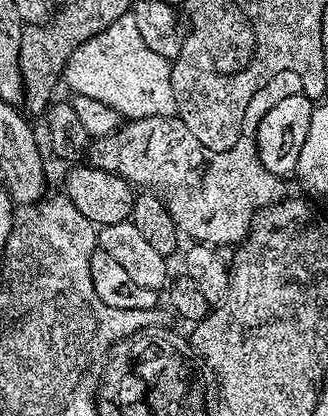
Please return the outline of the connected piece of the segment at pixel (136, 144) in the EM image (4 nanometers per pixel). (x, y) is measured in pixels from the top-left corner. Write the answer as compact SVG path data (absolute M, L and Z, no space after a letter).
M279 70L279 74L271 74L267 82L247 102L247 110L243 114L241 123L241 133L239 142L231 146L229 150L216 152L215 150L203 146L191 130L181 120L181 117L174 114L171 116L156 116L155 118L139 118L122 123L120 128L116 128L110 136L104 136L98 140L93 140L87 149L87 160L90 165L99 170L107 170L116 176L122 176L134 186L140 186L145 190L157 190L160 184L166 184L170 188L169 196L164 197L166 206L169 208L171 218L175 222L178 233L182 237L190 236L190 241L198 244L210 246L222 246L230 244L236 246L245 239L249 232L249 223L253 221L253 216L260 208L266 208L282 199L286 181L282 177L271 174L267 166L257 153L257 127L259 122L273 109L278 102L283 102L283 98L300 96L306 91L307 85L295 74L295 70Z

